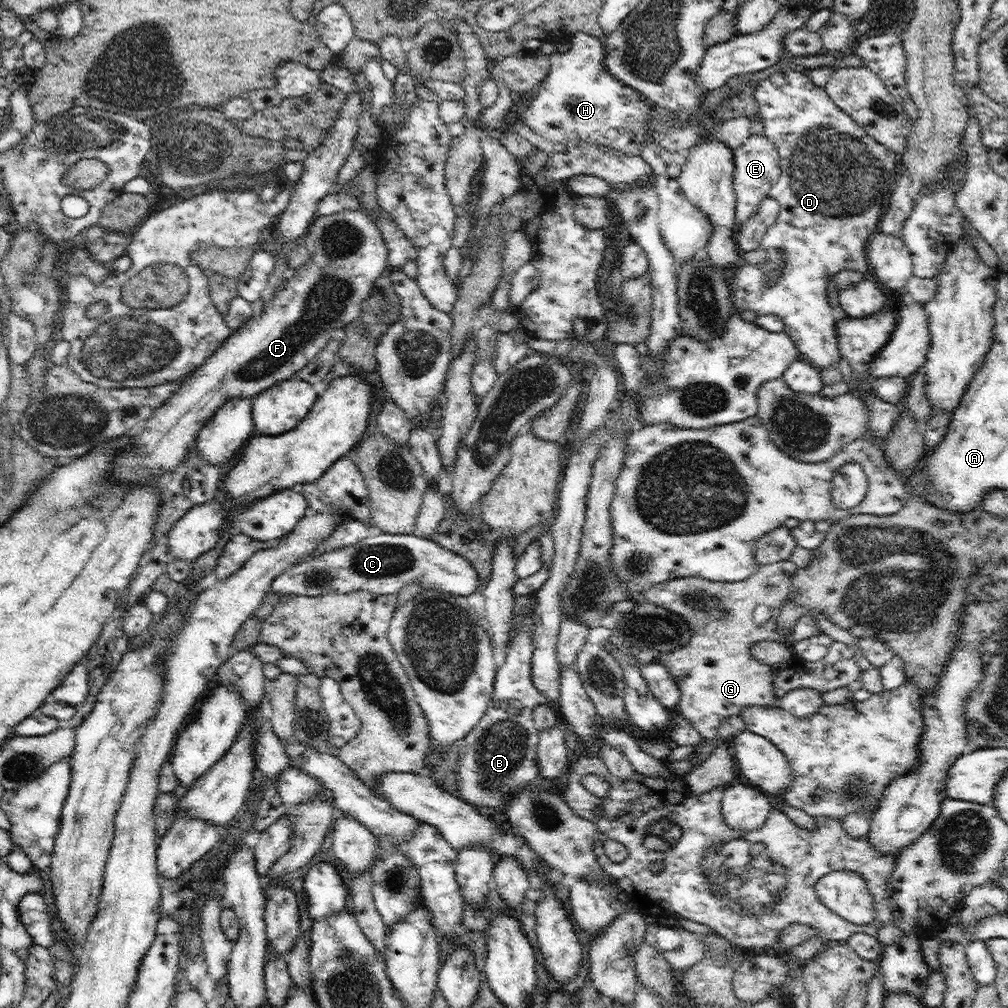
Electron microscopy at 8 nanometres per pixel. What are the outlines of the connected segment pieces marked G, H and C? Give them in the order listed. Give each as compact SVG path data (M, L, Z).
M789 558L774 564L759 566L757 571L740 582L706 580L700 576L677 578L663 583L656 583L643 592L643 597L656 606L661 606L679 614L689 624L692 635L688 646L672 652L662 652L656 661L662 661L678 683L681 696L677 711L684 716L703 741L712 742L718 735L720 723L728 717L740 716L746 707L778 707L776 700L774 673L772 667L756 660L749 651L760 641L778 641L777 618L782 606L787 603L792 586L792 579L799 568Z
M574 35L568 52L549 54L550 70L537 92L525 101L521 116L536 134L554 142L598 143L601 147L639 155L641 142L649 138L646 120L651 103L605 69L605 54L598 37Z
M373 532L362 540L305 559L280 573L271 584L272 592L280 595L322 596L325 592L368 591L373 596L396 594L407 584L419 582L422 589L439 590L468 596L477 592L481 578L463 556L446 550L432 539L412 533Z

